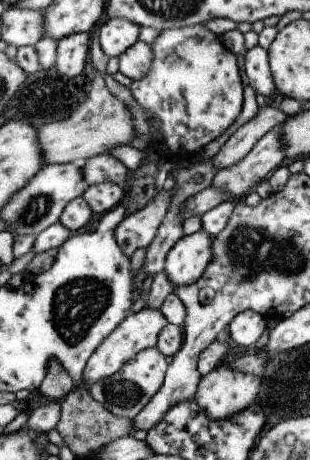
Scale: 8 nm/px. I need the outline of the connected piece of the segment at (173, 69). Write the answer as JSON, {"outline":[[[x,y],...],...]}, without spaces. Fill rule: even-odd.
{"outline":[[[203,25],[168,28],[158,32],[150,45],[152,62],[144,78],[134,80],[127,88],[136,103],[142,108],[144,118],[149,118],[160,132],[160,140],[151,143],[157,159],[168,159],[174,166],[194,161],[201,150],[206,150],[210,141],[220,136],[242,110],[242,90],[240,70],[235,55],[224,48],[220,40]]]}

